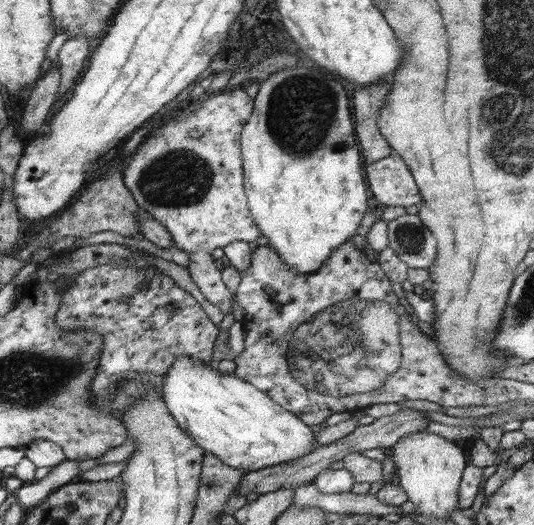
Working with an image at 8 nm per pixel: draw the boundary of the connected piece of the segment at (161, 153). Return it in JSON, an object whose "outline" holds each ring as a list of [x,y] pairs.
{"outline":[[[230,87],[212,95],[204,95],[204,101],[194,111],[185,111],[184,108],[175,118],[156,126],[129,157],[123,173],[124,183],[138,206],[161,222],[171,233],[174,245],[187,252],[191,259],[186,267],[188,274],[203,297],[224,312],[223,316],[229,310],[233,311],[233,296],[222,282],[222,272],[217,270],[213,250],[225,248],[235,241],[256,241],[262,235],[245,194],[241,158],[241,131],[253,109],[254,100],[243,88]]]}

